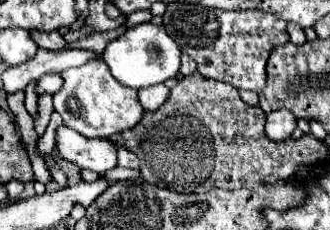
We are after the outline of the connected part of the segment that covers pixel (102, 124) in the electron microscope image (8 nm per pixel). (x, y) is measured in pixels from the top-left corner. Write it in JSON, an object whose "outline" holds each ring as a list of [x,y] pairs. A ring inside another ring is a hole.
{"outline":[[[103,59],[87,61],[87,65],[81,65],[79,69],[67,69],[63,71],[63,79],[65,83],[61,91],[53,95],[53,107],[61,115],[63,125],[75,129],[79,135],[89,139],[109,139],[111,135],[123,133],[139,123],[143,107],[137,99],[137,91],[119,85],[119,81],[111,77]]]}

